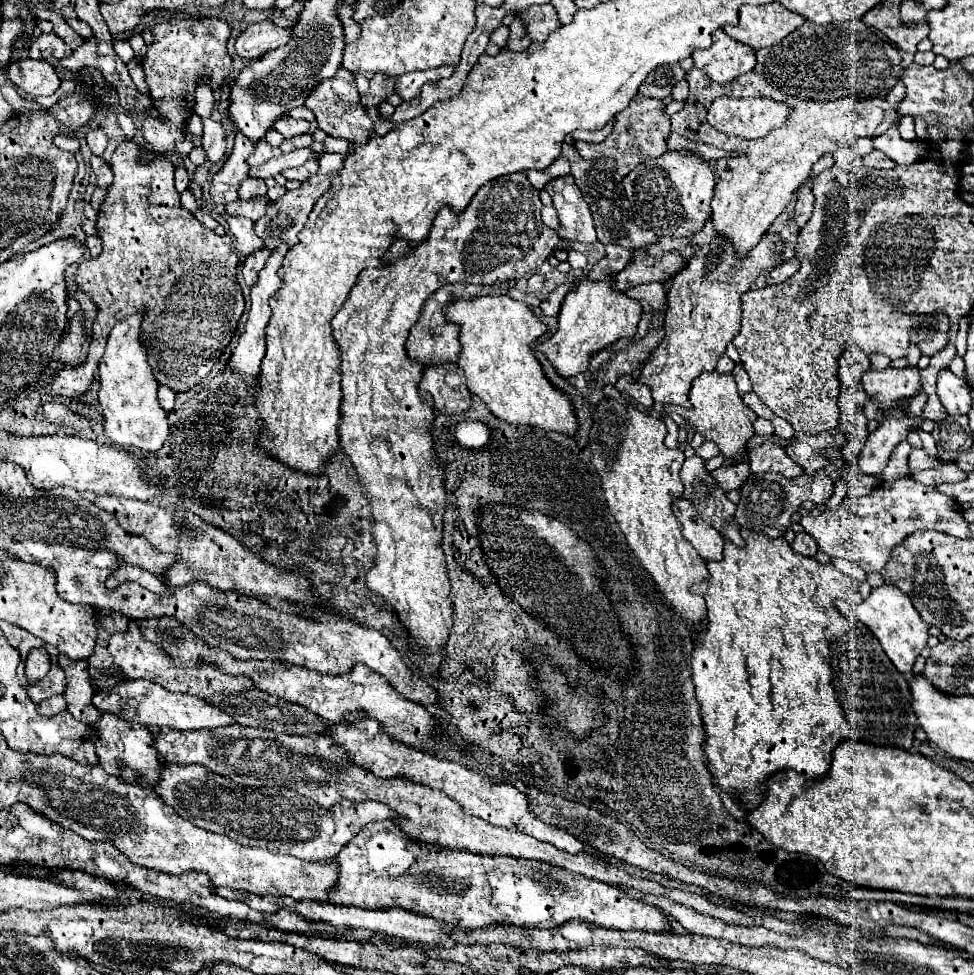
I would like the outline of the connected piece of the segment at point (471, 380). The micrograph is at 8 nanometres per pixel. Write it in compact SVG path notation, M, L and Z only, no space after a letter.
M506 294L454 298L444 306L444 318L460 326L462 352L458 368L466 376L468 390L490 406L496 418L570 436L576 432L576 418L568 398L546 380L540 362L532 354L534 340L546 334L548 326L524 302L516 302Z

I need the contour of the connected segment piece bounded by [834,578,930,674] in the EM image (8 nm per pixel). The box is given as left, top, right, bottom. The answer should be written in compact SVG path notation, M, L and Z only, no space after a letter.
M850 578L850 580L852 580L852 584L854 584L854 592L852 592L852 594L848 594L848 596L846 596L846 598L836 598L836 600L834 600L834 606L836 606L835 601L837 601L837 600L845 601L847 603L847 608L853 604L858 604L858 606L856 606L856 608L854 608L854 612L856 612L856 618L858 618L858 620L860 620L860 622L864 622L864 626L868 626L868 628L870 628L870 632L872 632L872 634L874 634L874 636L876 636L876 638L878 638L878 642L880 642L880 644L882 644L882 648L884 648L884 652L886 652L886 654L888 654L888 658L890 658L890 660L892 660L892 664L894 664L894 666L896 666L896 668L898 668L898 672L902 672L902 674L908 674L908 672L910 672L910 670L912 670L912 666L914 666L914 662L916 662L916 658L918 658L918 656L920 656L920 652L922 652L922 648L924 648L924 646L926 646L926 642L928 642L928 628L930 628L930 624L926 624L926 622L924 622L924 620L922 620L922 618L920 618L920 614L918 614L918 612L916 612L916 608L914 608L914 606L912 606L912 602L910 602L910 598L908 598L908 596L906 596L906 594L904 594L904 592L900 592L900 590L898 590L898 588L896 588L896 586L888 586L888 584L884 584L884 586L880 586L880 588L872 588L872 592L870 592L870 596L868 596L868 600L864 600L864 602L863 602L863 599L859 592L859 582L856 580L853 580L851 578Z

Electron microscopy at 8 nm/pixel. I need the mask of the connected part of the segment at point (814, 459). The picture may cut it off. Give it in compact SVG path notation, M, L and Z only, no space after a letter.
M798 434L796 438L790 440L790 458L794 462L798 462L806 474L814 476L816 470L824 468L828 462L828 456L822 456L822 450L828 450L830 456L842 458L842 446L846 444L846 436L844 434L816 434L816 436L806 436L806 434Z

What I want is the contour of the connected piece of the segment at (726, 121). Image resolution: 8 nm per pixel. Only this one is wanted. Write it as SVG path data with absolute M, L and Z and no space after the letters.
M720 96L714 100L714 104L708 110L708 122L726 134L734 134L746 140L756 140L760 136L766 136L772 128L780 128L784 120L788 120L788 104L776 102L772 98L730 98Z

